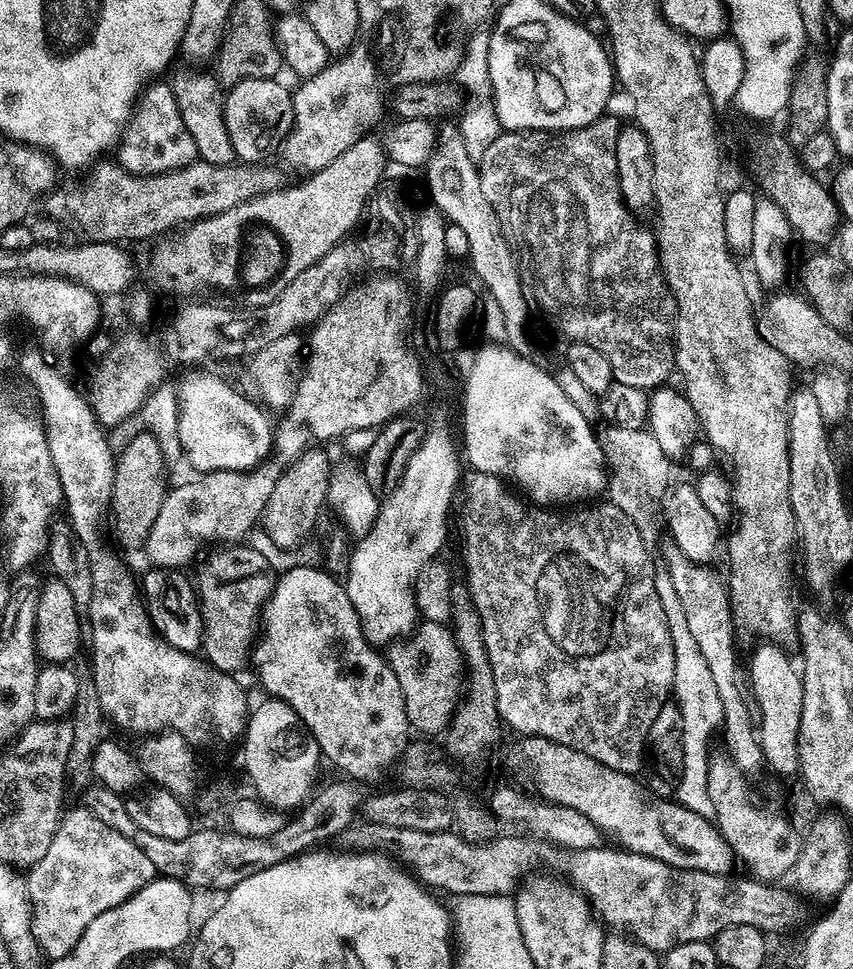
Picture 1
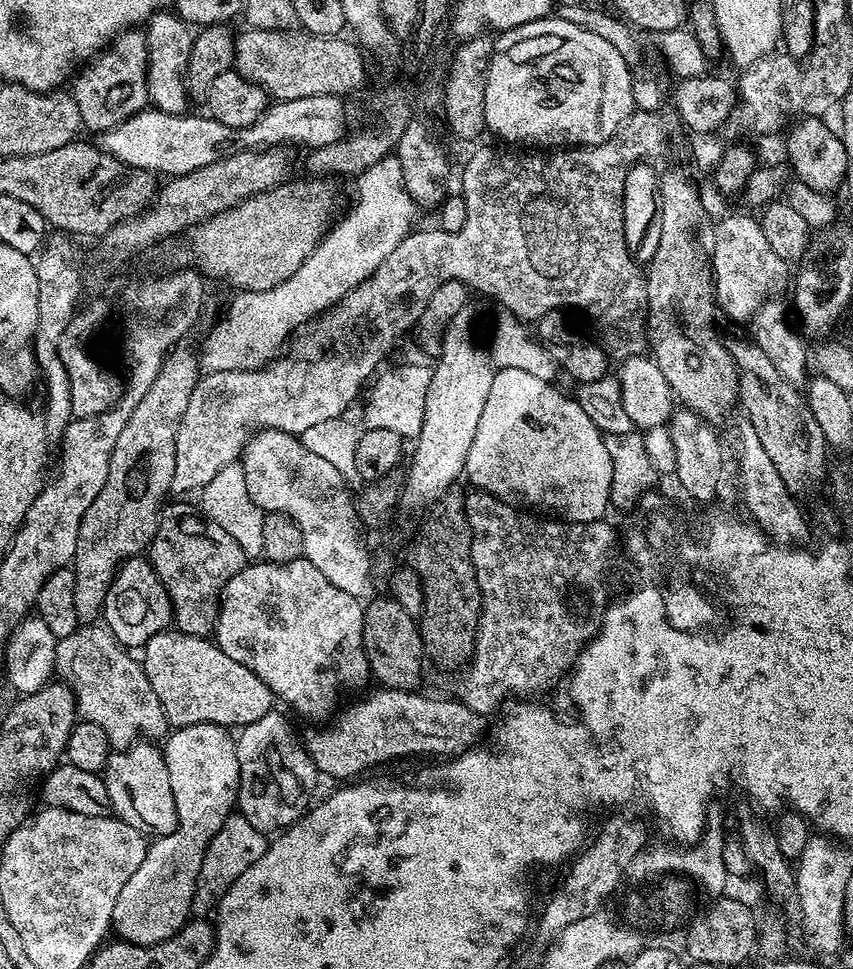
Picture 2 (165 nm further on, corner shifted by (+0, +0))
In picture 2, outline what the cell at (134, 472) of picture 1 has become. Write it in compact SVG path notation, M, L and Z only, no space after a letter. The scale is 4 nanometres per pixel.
M181 342L168 353L154 386L146 392L142 402L132 408L132 414L122 434L118 434L116 445L110 456L110 474L106 474L106 486L98 493L98 498L90 502L90 510L80 523L78 546L74 561L74 611L78 618L84 616L81 625L94 624L101 619L106 594L114 582L116 573L132 556L140 556L152 543L154 534L160 528L160 514L172 492L172 479L176 465L176 435L182 414L190 402L192 387L201 376L197 353Z

